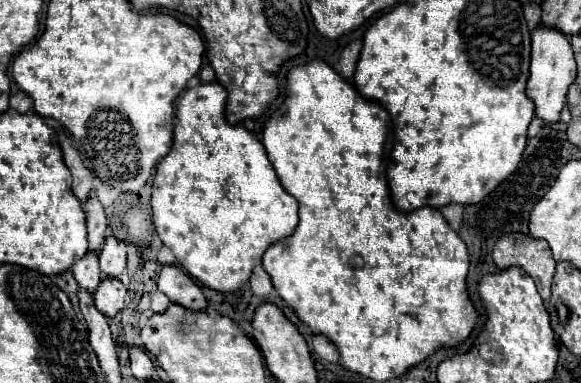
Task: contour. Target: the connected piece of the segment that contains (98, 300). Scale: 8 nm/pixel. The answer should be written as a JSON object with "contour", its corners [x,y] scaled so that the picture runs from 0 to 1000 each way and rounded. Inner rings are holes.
{"contour":[[[181,723],[164,765],[164,802],[184,828],[198,828],[215,802],[219,760],[219,744],[205,728]]]}

